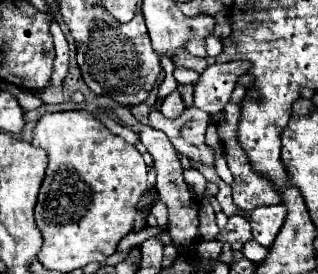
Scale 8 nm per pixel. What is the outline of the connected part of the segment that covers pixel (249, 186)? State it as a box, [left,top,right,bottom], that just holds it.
[218,102,280,214]

